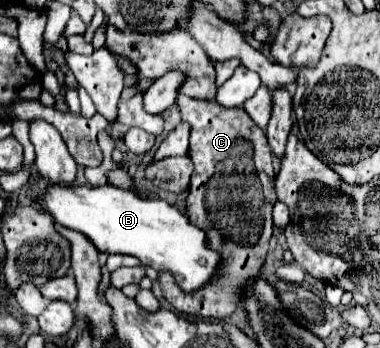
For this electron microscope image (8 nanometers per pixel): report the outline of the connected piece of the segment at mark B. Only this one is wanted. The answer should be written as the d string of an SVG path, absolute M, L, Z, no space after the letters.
M49 184L37 198L35 208L47 212L55 218L57 224L69 230L77 230L85 234L99 252L105 254L129 254L141 260L143 266L151 266L155 270L169 270L173 272L179 288L183 292L193 292L205 286L213 276L219 256L205 246L205 234L197 226L193 226L185 214L181 214L175 206L167 204L159 198L141 198L131 190L115 188L115 186L67 186L67 184Z

